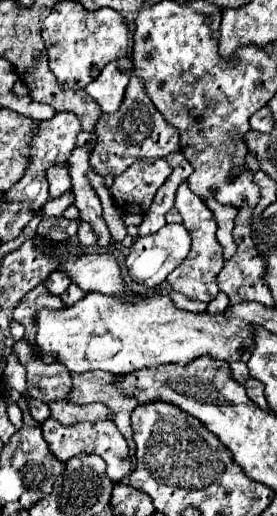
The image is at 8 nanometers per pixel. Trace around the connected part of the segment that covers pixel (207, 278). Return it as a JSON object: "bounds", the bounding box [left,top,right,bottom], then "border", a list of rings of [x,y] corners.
{"bounds":[168,182,224,302],"border":[[[184,182],[178,190],[178,198],[176,198],[176,208],[178,212],[182,214],[184,218],[184,226],[190,230],[190,236],[192,236],[192,250],[190,254],[186,256],[186,260],[174,270],[168,274],[168,282],[170,286],[192,298],[192,300],[198,300],[198,302],[212,302],[218,294],[218,284],[216,284],[216,274],[220,272],[222,264],[224,264],[224,258],[222,258],[222,246],[220,242],[216,240],[216,220],[214,220],[214,214],[212,210],[202,202],[202,198],[198,198],[196,194],[192,194],[188,190],[188,184]]]}

